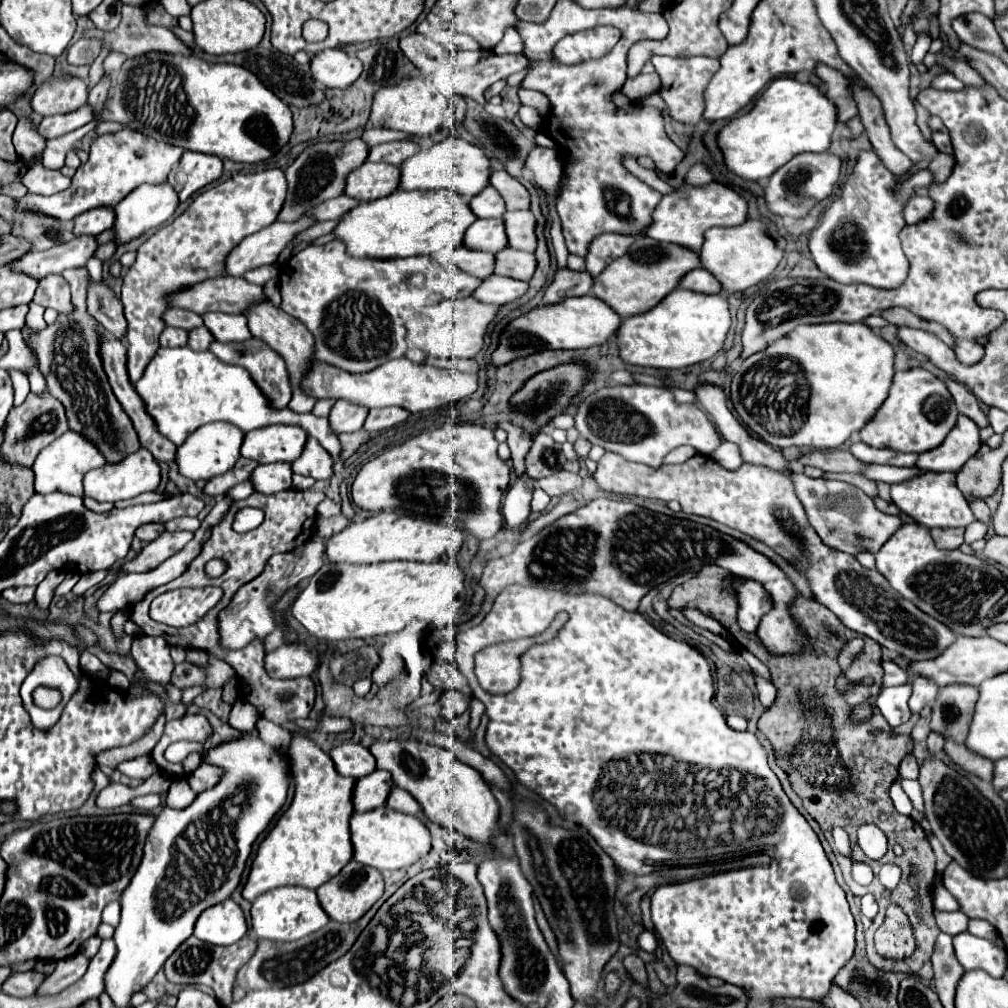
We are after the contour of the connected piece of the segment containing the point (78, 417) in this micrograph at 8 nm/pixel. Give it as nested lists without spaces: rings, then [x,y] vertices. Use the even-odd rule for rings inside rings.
[[[75,267],[63,271],[61,275],[71,285],[75,311],[71,315],[59,315],[59,319],[53,325],[45,327],[39,335],[35,335],[31,343],[39,355],[41,373],[47,379],[49,393],[59,399],[67,411],[69,429],[79,431],[79,435],[87,437],[101,451],[107,463],[121,463],[131,453],[139,451],[141,443],[131,419],[115,399],[99,359],[97,335],[101,327],[85,311],[89,271],[87,267]]]

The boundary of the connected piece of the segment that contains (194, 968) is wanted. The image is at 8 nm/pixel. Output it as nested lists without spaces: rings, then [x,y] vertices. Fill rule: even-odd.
[[[191,935],[173,951],[173,955],[163,965],[163,971],[165,971],[167,981],[171,981],[171,983],[211,987],[217,995],[217,1001],[221,1001],[221,1005],[227,1005],[227,1003],[231,1003],[231,987],[233,987],[235,975],[247,963],[247,959],[253,955],[255,947],[257,947],[257,943],[253,937],[243,937],[241,941],[237,941],[229,947],[217,947],[217,945],[203,943]]]

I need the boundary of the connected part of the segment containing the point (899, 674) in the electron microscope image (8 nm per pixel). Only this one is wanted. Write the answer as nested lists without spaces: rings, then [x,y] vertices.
[[[885,661],[885,663],[883,663],[883,669],[885,669],[885,675],[883,675],[883,685],[881,685],[881,689],[889,687],[889,685],[901,685],[901,683],[907,683],[907,681],[909,681],[909,679],[905,677],[907,673],[905,673],[901,667],[897,667],[893,661]]]

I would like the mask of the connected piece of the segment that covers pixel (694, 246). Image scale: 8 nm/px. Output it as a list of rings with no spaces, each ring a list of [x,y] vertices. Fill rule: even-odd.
[[[709,183],[707,187],[677,189],[671,195],[665,195],[653,211],[653,223],[647,227],[647,235],[661,243],[675,243],[687,247],[695,253],[701,251],[703,235],[711,227],[735,227],[747,219],[747,201],[735,193],[731,187],[721,183]]]

